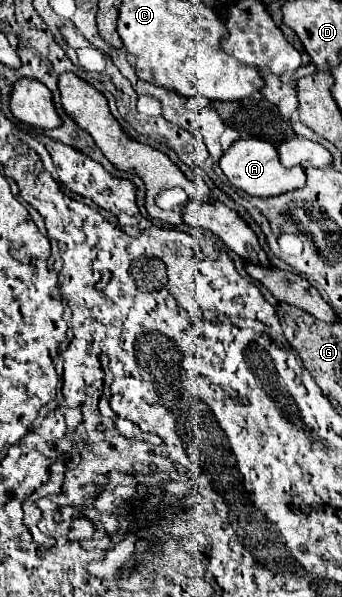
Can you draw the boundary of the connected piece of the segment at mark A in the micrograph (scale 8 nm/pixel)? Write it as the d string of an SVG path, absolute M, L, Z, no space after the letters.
M239 139L235 141L221 157L219 167L227 175L229 183L239 187L241 191L253 195L253 197L273 197L287 191L303 189L305 185L305 171L301 167L285 169L279 161L279 153L273 145L259 139Z

